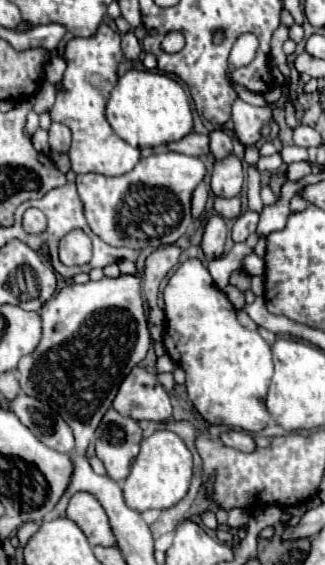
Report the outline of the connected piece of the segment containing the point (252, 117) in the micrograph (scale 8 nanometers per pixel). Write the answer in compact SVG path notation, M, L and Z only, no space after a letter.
M236 99L232 105L234 133L242 145L256 145L262 139L260 129L272 121L272 111L262 107L252 107L242 99Z

